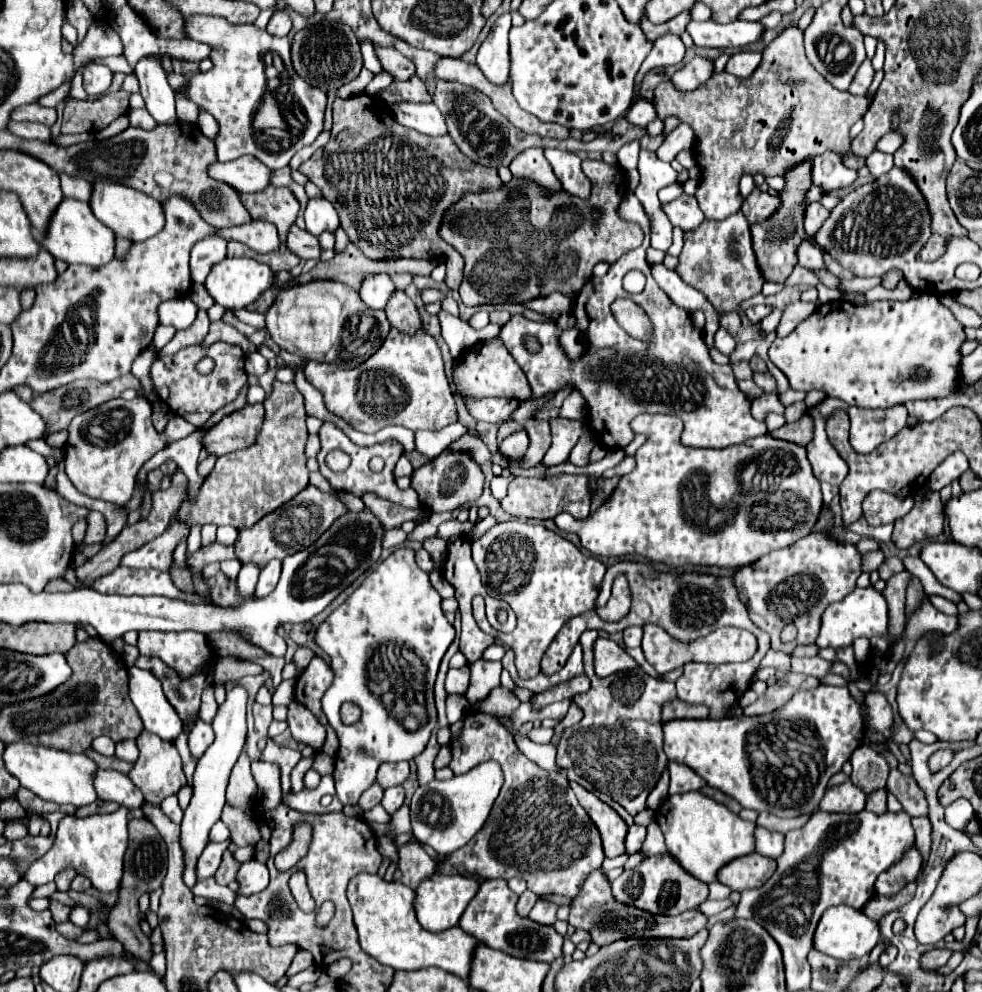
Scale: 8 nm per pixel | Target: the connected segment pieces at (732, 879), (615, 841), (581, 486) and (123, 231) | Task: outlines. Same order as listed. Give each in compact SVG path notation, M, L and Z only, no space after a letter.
M751 854L751 856L741 856L739 860L731 860L727 868L721 868L719 882L735 892L743 892L749 888L759 888L773 872L775 872L773 858Z
M571 782L571 788L579 800L579 804L587 810L591 820L601 832L603 838L603 850L607 858L615 858L625 854L625 834L627 834L627 824L623 818L605 802L601 802L595 794L587 792L583 786L577 782Z
M559 474L551 480L539 480L539 478L515 478L509 484L507 496L501 500L501 508L509 512L515 518L535 518L535 520L547 520L555 518L559 512L569 512L575 518L583 520L589 516L589 490L587 490L587 476L569 476Z
M95 182L93 184L93 194L89 200L89 206L93 204L93 214L107 226L113 230L115 236L127 238L131 242L143 242L151 236L155 236L157 232L163 230L165 226L165 218L163 218L163 208L157 200L153 200L151 196L123 186L123 184L109 184L109 182Z

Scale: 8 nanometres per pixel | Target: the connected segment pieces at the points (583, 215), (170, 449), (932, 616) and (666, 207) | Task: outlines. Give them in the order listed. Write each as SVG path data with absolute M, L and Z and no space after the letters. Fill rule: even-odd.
M583 160L583 172L591 182L591 196L587 200L579 200L567 192L551 192L533 180L513 178L497 190L467 192L467 196L461 196L445 210L439 236L443 236L443 240L451 244L465 260L465 278L459 288L465 306L521 304L551 292L561 292L575 298L583 284L591 278L595 264L613 264L625 252L643 242L643 230L639 224L631 224L617 214L627 188L623 170L603 160ZM593 212L599 212L597 220L593 218Z
M195 430L191 436L187 436L187 438L183 438L183 440L177 440L177 442L173 442L173 444L165 446L163 450L159 450L159 452L139 470L137 482L139 482L139 484L147 482L147 474L149 474L151 470L155 470L159 464L167 462L169 458L171 458L173 462L177 462L179 468L183 468L183 472L185 472L187 478L193 478L193 474L197 474L197 458L199 458L199 454L201 454L199 442L201 442L203 434L205 434L205 432Z
M925 594L919 602L919 606L915 608L915 612L909 618L907 624L907 638L909 640L919 640L923 638L927 632L943 632L949 634L957 628L957 616L945 616L943 612L939 612L931 602L929 596Z
M681 194L677 200L673 200L673 202L669 202L669 204L663 204L661 208L663 208L663 212L667 214L669 222L671 222L673 226L681 228L683 232L697 228L697 226L705 220L705 216L703 216L703 212L701 212L695 196Z

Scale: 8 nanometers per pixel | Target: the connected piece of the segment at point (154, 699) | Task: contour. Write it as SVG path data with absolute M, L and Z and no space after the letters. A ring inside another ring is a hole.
M129 668L129 694L143 720L143 728L167 742L175 742L183 732L183 724L167 702L161 682L147 670Z

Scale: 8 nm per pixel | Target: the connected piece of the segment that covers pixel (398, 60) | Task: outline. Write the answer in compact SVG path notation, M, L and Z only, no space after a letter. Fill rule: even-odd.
M375 46L375 54L377 54L383 70L385 72L391 72L395 76L395 80L409 80L415 74L415 66L411 64L411 60L407 60L395 48Z

